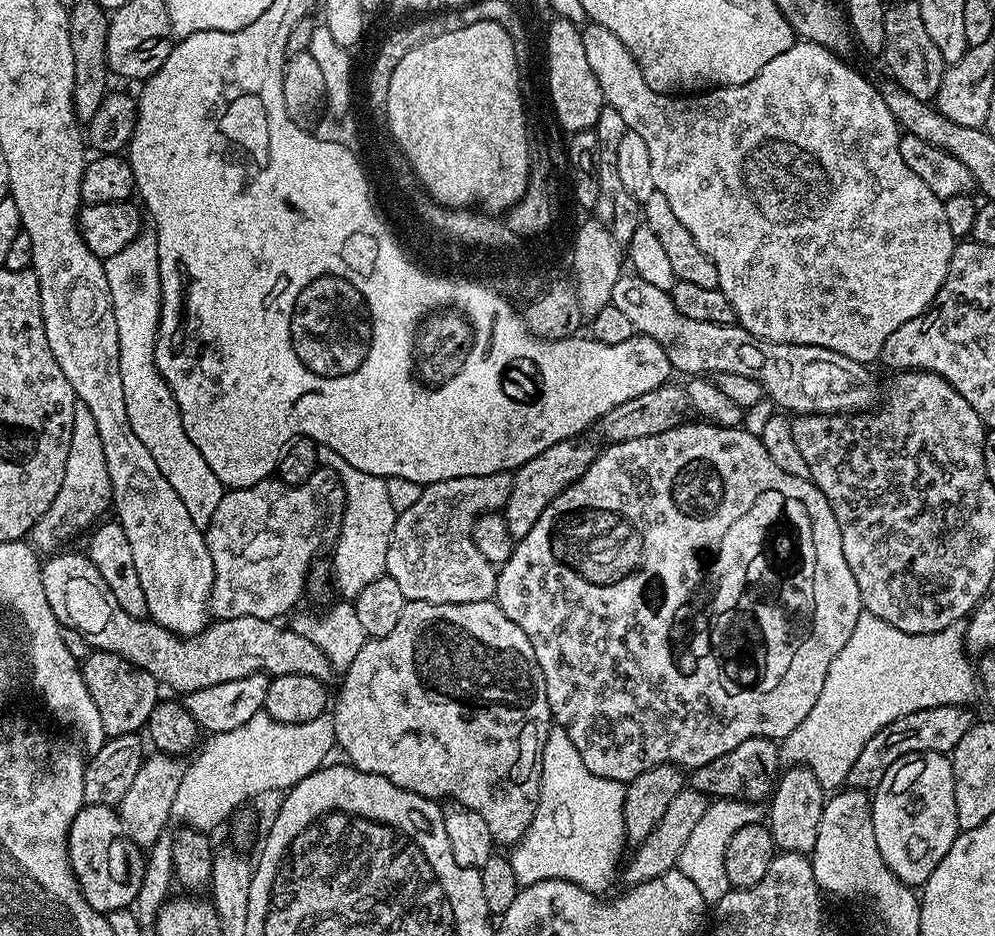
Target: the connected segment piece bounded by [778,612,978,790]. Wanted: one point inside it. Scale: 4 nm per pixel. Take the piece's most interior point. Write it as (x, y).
(882, 673)

